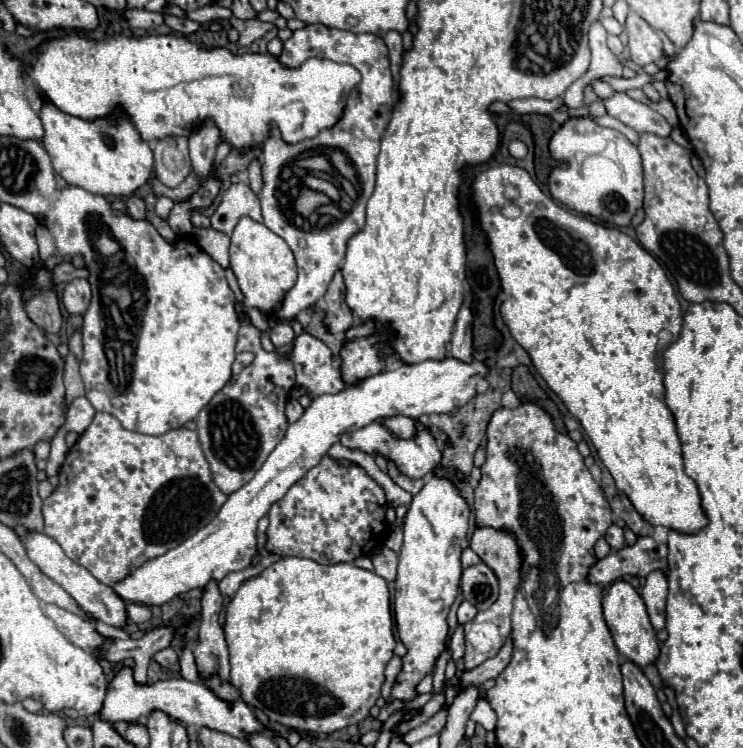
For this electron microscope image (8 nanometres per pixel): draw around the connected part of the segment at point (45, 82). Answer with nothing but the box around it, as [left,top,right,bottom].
[31,34,361,150]

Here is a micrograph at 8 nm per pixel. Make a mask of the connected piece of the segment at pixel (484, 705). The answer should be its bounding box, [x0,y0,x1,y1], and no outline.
[471,700,497,730]

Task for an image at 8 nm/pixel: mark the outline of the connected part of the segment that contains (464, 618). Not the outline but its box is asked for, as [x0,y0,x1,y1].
[457,600,477,624]

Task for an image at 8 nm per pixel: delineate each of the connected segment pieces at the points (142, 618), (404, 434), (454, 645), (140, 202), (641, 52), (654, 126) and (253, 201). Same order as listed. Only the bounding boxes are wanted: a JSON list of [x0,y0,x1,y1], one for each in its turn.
[[127,602,151,624],[383,416,415,438],[451,626,465,660],[127,196,145,220],[625,12,663,66],[603,92,673,138],[211,184,263,234]]

